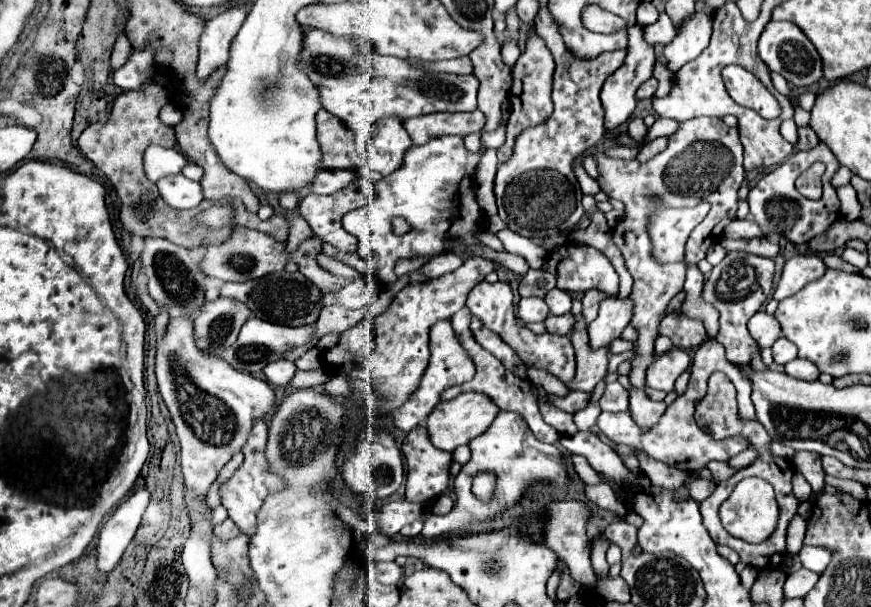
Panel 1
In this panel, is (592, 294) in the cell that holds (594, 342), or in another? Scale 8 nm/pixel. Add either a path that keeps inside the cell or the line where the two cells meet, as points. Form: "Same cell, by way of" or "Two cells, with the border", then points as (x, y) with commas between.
Two cells, with the border (588, 324), (592, 323), (597, 318), (597, 315), (599, 314), (600, 304), (605, 299), (611, 298), (612, 296)

